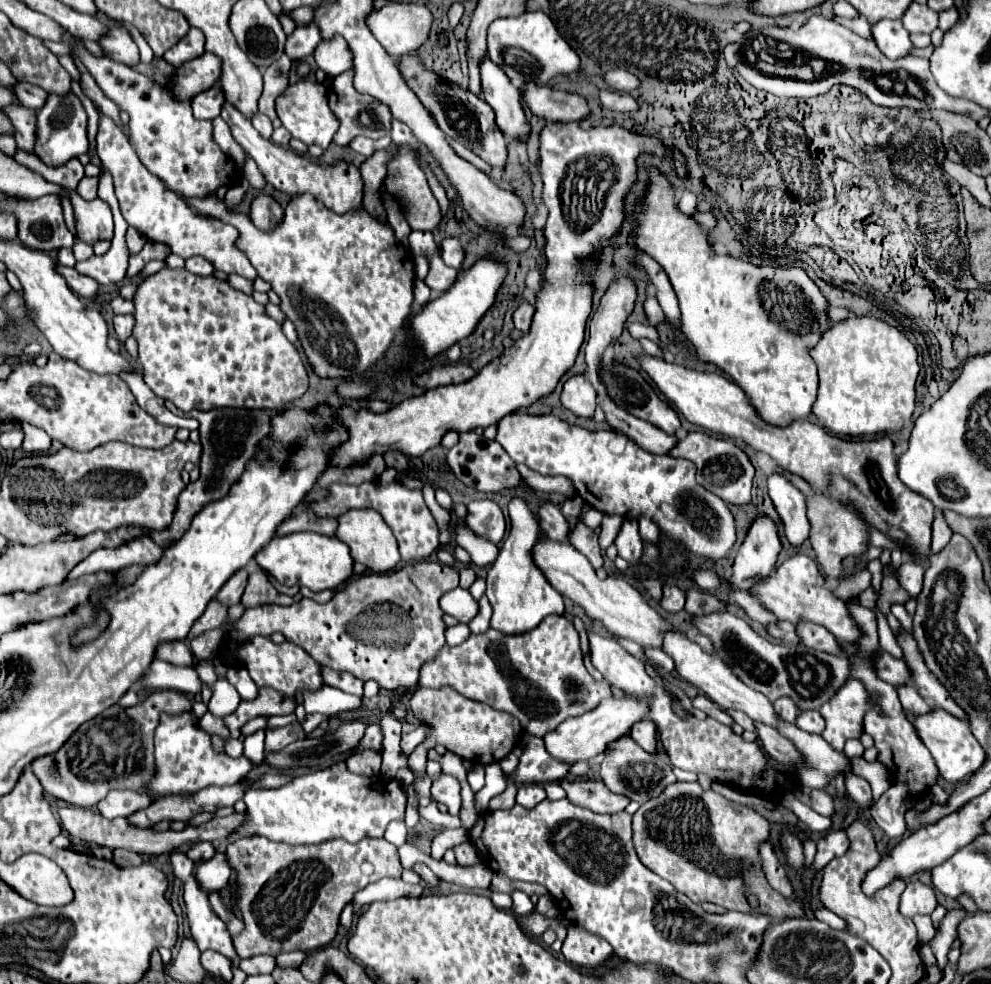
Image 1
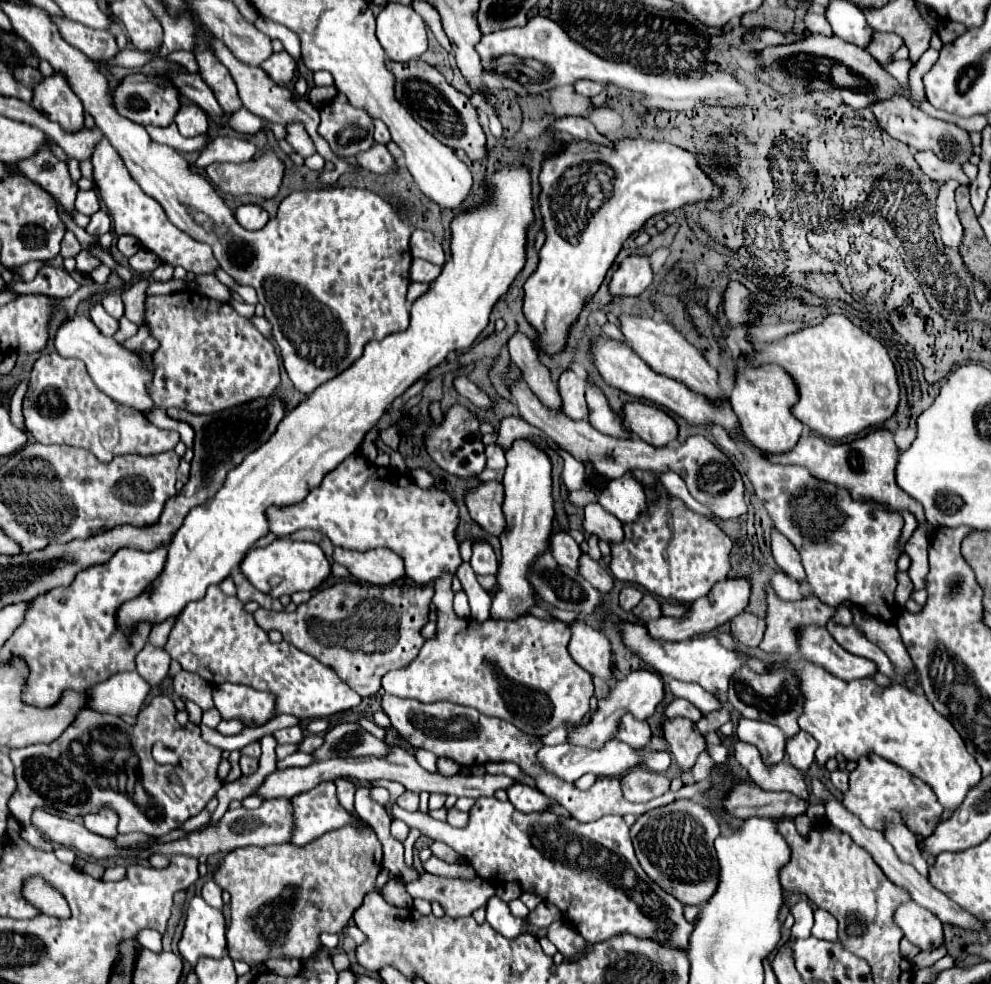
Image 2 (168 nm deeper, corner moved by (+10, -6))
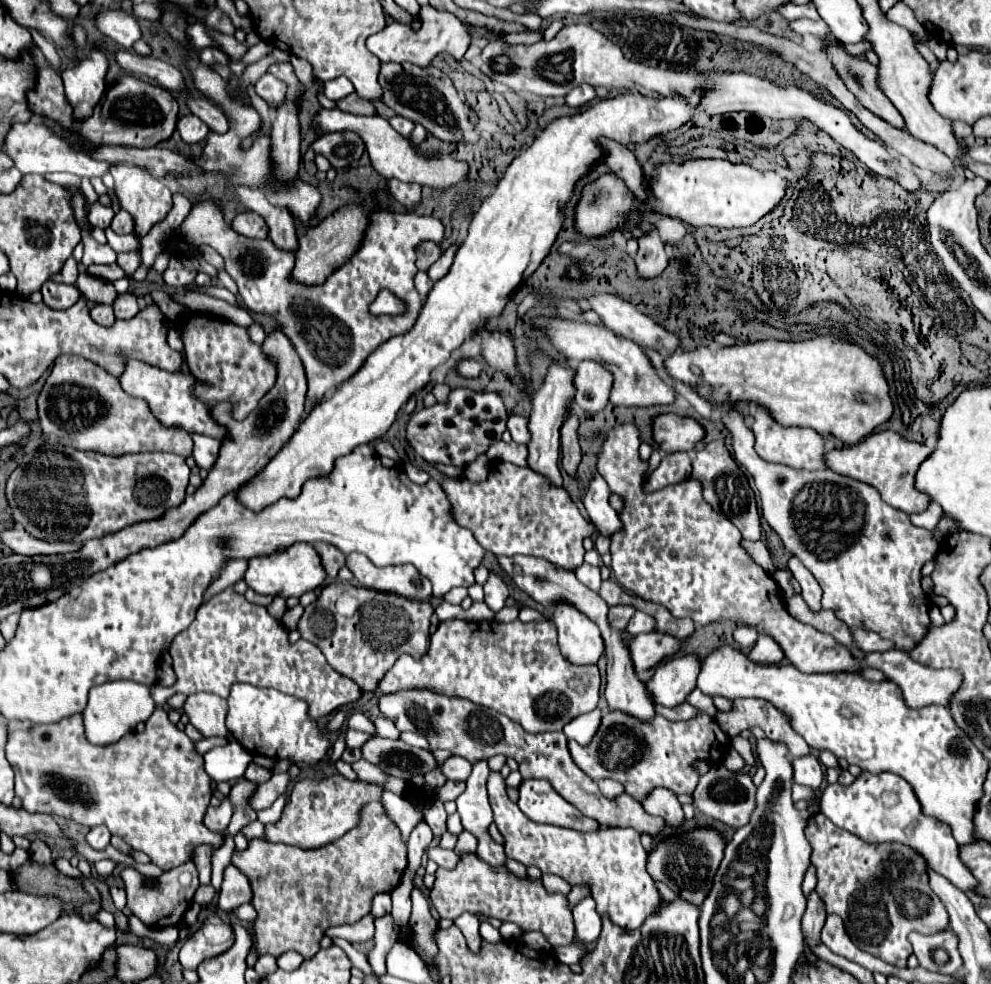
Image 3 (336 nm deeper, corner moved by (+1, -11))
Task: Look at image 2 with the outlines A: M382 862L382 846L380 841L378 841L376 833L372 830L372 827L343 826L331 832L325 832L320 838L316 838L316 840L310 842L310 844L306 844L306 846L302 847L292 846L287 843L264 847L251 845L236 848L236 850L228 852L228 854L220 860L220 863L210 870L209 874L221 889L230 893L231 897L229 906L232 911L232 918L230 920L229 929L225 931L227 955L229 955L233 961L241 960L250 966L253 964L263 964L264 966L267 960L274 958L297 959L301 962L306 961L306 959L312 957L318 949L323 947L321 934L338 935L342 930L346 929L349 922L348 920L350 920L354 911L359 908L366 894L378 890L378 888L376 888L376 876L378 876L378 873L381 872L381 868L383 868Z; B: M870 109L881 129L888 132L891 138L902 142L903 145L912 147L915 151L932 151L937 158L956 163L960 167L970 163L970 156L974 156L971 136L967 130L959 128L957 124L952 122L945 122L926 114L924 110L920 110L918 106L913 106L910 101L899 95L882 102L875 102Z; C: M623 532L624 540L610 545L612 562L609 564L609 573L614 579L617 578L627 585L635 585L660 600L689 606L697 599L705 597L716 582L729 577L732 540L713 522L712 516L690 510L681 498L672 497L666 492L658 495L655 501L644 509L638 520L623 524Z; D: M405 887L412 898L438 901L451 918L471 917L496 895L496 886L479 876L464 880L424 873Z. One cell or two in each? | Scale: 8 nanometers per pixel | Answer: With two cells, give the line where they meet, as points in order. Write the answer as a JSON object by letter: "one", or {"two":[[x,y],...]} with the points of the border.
{"A":"one","B":"one","C":"one","D":"one"}

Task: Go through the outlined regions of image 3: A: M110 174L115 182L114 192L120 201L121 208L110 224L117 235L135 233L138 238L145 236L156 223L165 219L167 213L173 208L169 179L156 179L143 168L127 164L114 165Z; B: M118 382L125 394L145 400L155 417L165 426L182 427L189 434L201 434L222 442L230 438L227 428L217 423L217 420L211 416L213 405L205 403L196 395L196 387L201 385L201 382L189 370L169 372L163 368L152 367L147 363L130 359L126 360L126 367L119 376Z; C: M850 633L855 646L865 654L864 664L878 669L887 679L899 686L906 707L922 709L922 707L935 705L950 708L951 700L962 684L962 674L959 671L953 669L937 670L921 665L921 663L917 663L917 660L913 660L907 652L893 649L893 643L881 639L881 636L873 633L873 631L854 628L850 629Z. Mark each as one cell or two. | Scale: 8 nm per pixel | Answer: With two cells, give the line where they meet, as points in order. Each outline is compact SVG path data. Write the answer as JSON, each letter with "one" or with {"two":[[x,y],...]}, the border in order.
{"A":{"two":[[121,208],[126,210],[133,218],[134,232]]},"B":"one","C":{"two":[[892,649],[867,652],[865,654]]}}

